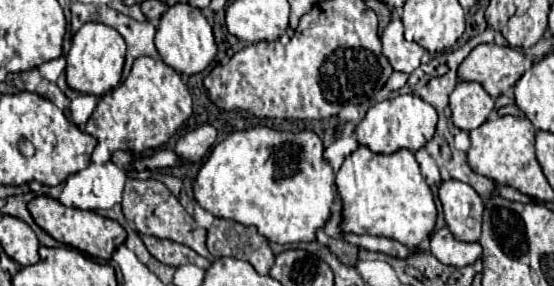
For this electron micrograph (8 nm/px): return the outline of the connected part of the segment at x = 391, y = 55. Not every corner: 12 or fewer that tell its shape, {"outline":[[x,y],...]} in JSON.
{"outline":[[396,18],[382,32],[382,52],[394,70],[414,72],[424,48],[404,38]]}

